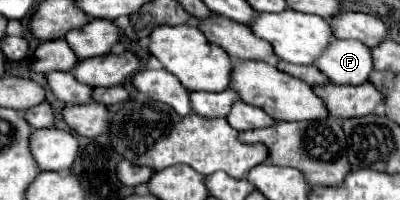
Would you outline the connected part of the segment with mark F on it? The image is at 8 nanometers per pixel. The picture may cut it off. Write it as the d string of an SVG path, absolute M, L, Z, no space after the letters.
M332 40L314 66L330 78L332 84L362 84L372 72L370 48L362 42Z

